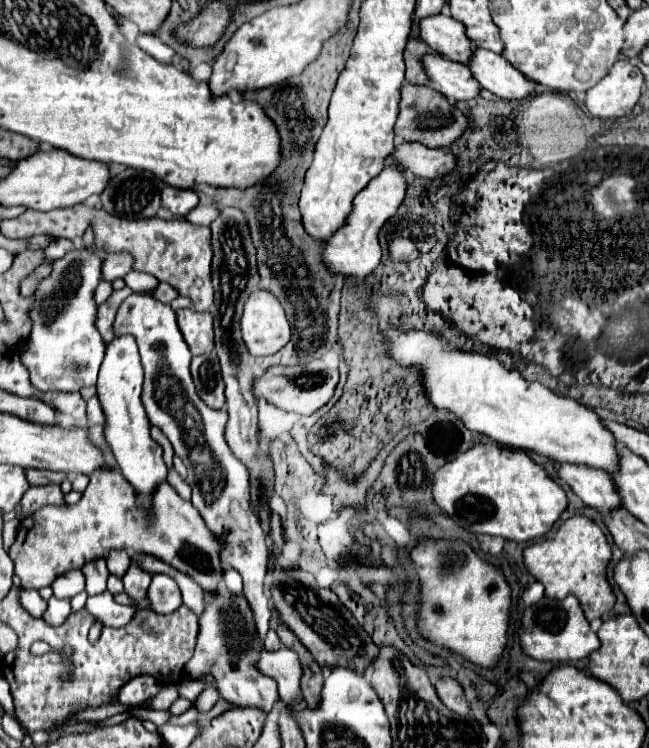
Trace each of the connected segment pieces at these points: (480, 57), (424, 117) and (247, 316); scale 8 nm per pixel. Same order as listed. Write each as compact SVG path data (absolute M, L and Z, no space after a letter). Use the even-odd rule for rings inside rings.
M474 47L470 59L466 61L466 67L480 83L480 87L502 99L524 99L536 87L532 81L524 81L524 77L520 77L520 73L516 73L516 69L504 61L504 57L492 51Z
M404 83L400 93L402 93L400 113L394 125L396 141L416 141L430 149L440 149L440 147L448 147L464 133L468 125L468 119L464 117L464 113L460 113L452 103L444 101L444 97L440 97L440 93L436 93L434 89Z
M254 291L242 315L242 337L252 357L266 357L280 351L290 341L286 313L268 291Z

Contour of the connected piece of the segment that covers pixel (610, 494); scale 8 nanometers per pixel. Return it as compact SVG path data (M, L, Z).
M554 463L558 477L570 485L570 489L590 507L604 513L604 509L616 509L620 505L620 495L612 485L612 479L606 471L594 469L588 465L572 463Z

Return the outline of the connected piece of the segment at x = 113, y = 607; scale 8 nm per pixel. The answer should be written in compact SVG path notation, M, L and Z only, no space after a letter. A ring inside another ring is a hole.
M108 591L102 595L88 597L86 609L94 617L98 615L98 619L102 619L102 623L108 627L122 627L122 625L130 623L132 617L136 615L136 607L132 609L130 605L118 605Z

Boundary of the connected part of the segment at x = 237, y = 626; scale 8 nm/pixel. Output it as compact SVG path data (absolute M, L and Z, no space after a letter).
M228 591L216 593L214 603L206 605L200 617L200 631L196 641L196 651L192 659L184 665L188 677L212 675L216 679L220 697L234 707L254 707L270 713L278 697L278 685L274 679L260 675L256 665L256 653L260 653L260 641L256 641L256 627L252 625L252 609L246 597L230 597Z

